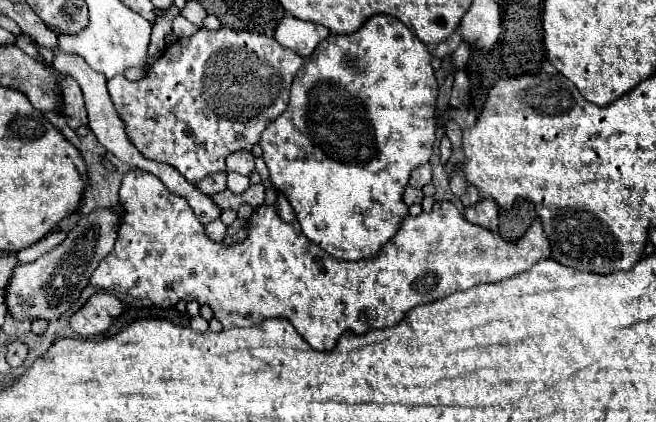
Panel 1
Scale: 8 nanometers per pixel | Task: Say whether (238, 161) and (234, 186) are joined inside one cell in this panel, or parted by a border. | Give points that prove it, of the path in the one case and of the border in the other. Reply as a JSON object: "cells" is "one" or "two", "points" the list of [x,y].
{"cells":"two","points":[[228,173],[236,172],[249,177]]}

